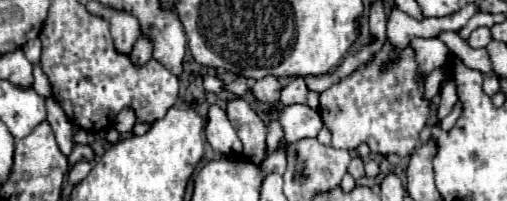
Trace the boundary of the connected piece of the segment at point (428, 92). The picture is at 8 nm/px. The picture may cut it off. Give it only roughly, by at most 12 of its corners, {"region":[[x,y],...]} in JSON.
{"region":[[440,68],[426,78],[424,98],[432,98],[440,92],[444,72]]}

